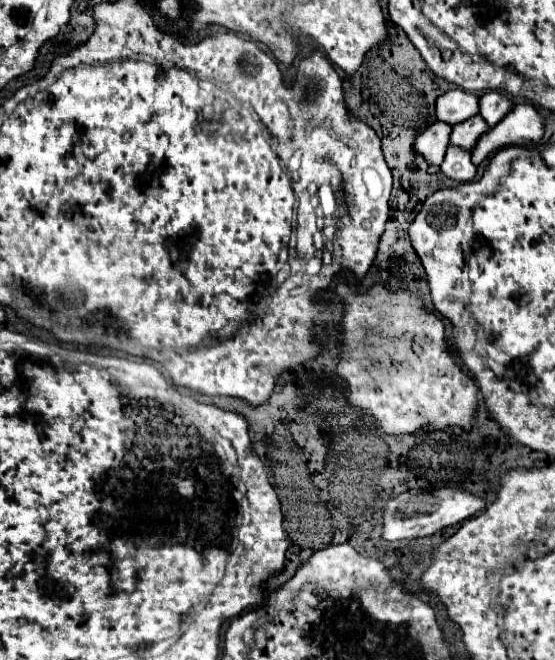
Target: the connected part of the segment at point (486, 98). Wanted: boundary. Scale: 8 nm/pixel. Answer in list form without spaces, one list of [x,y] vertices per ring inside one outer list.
[[[488,91],[480,97],[480,115],[486,119],[490,127],[498,125],[512,111],[512,107],[514,103],[496,91]]]

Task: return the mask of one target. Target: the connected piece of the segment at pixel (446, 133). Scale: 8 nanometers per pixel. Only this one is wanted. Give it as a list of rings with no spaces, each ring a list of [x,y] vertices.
[[[436,121],[428,129],[420,131],[414,147],[428,163],[438,165],[444,161],[444,151],[450,145],[450,133],[452,133],[452,125]]]

